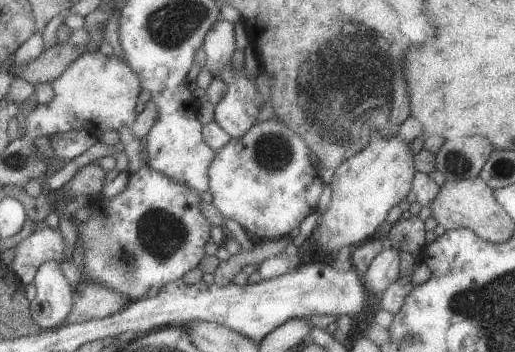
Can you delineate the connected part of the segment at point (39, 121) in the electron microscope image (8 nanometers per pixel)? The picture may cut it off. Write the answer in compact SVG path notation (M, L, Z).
M100 51L86 53L53 85L57 91L56 99L27 115L27 137L35 140L74 130L86 130L99 136L103 131L116 130L132 159L132 173L142 171L150 163L148 159L144 160L144 152L149 154L149 151L142 151L142 139L134 133L134 125L140 114L136 107L140 105L144 83L140 73L136 73L126 60L115 54L104 55Z

